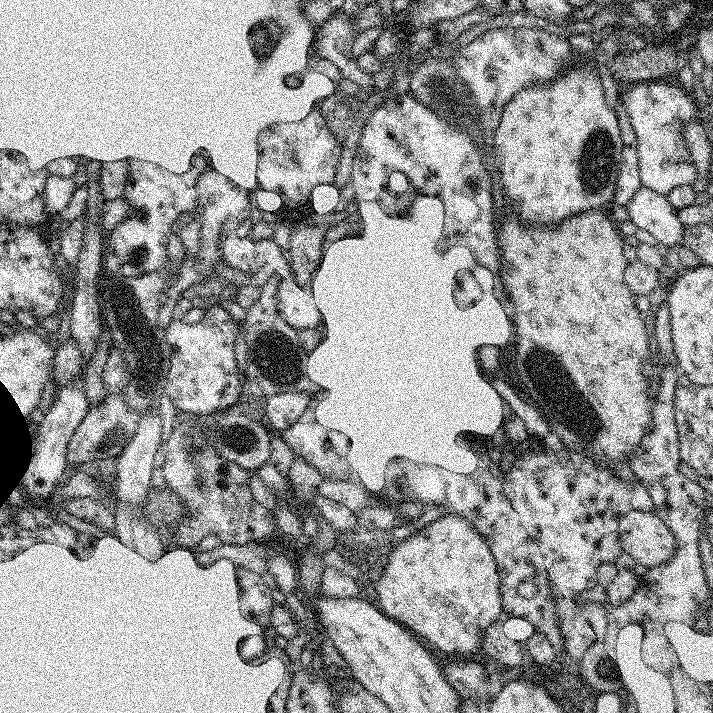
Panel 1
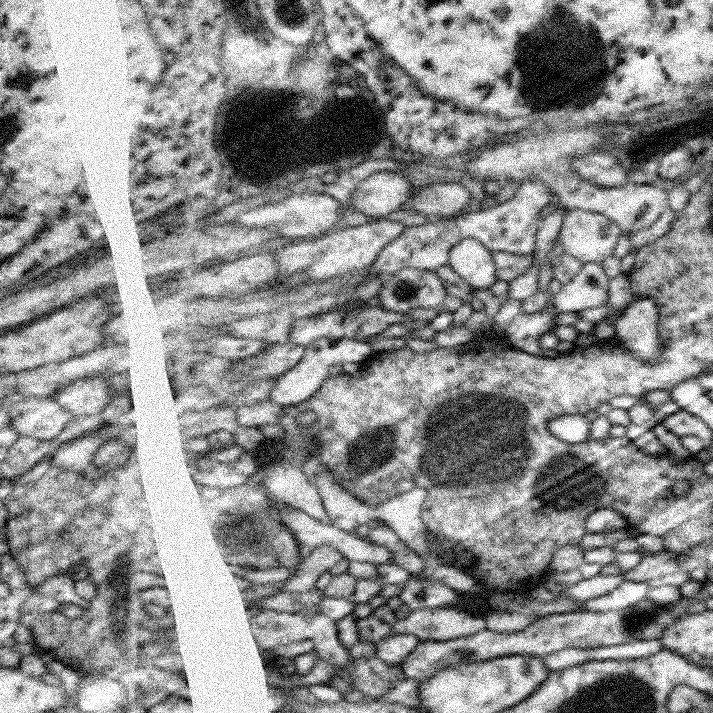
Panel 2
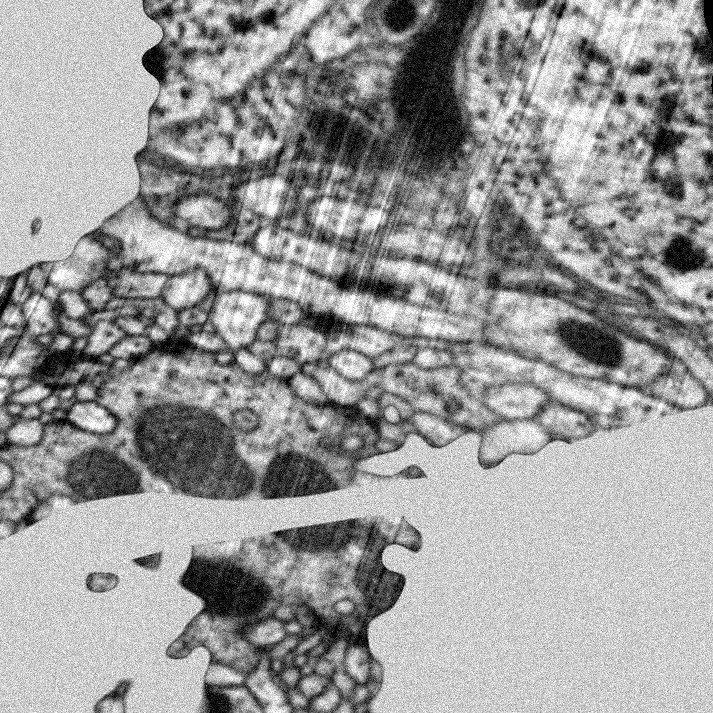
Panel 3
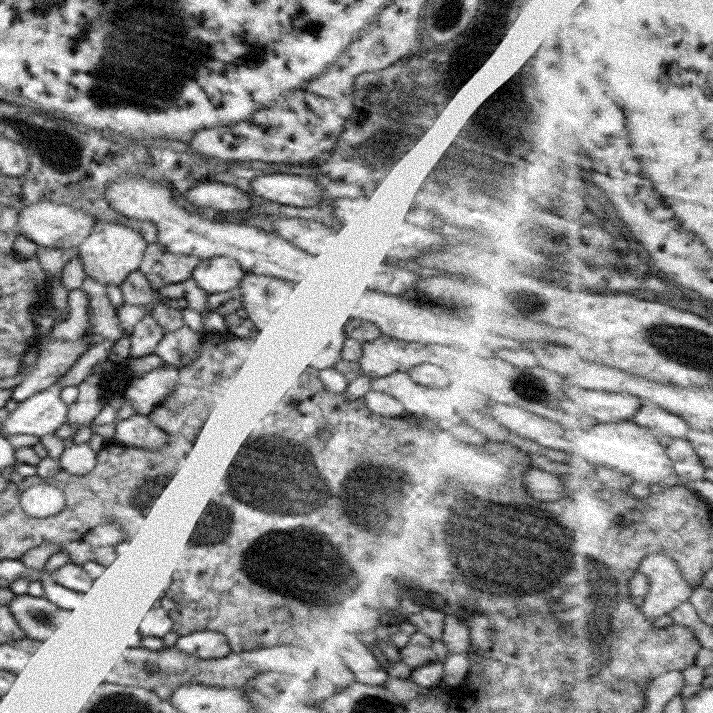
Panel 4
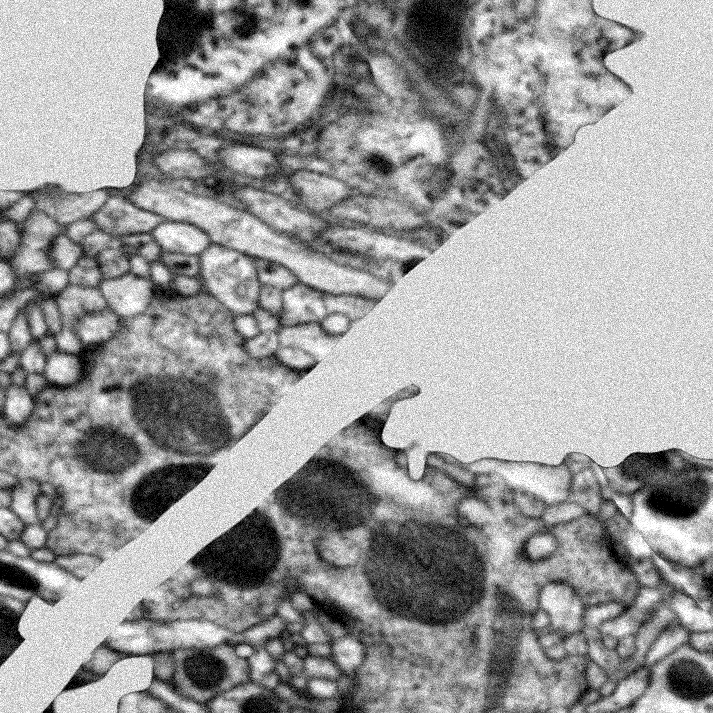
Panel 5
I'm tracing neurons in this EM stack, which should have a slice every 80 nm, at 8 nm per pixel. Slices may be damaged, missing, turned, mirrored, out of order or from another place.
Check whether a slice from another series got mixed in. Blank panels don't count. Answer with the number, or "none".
1

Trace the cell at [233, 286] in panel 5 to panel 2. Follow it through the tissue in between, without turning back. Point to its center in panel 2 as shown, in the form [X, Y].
[408, 289]

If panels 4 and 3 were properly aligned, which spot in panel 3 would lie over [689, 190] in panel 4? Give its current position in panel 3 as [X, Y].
[596, 194]

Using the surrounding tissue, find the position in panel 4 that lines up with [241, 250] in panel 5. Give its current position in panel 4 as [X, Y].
[272, 279]

